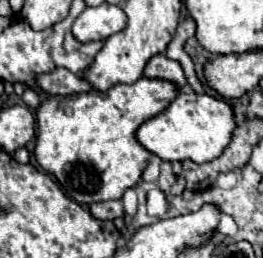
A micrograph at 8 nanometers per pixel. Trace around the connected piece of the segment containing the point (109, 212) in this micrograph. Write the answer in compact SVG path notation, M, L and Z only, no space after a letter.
M108 200L108 202L94 202L90 204L90 214L98 220L114 220L122 216L122 202Z

